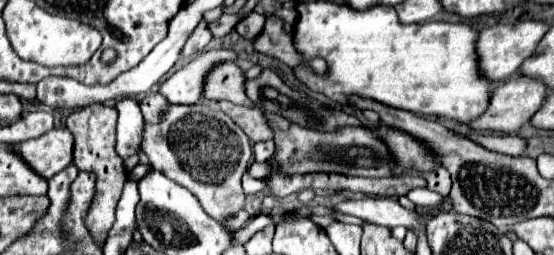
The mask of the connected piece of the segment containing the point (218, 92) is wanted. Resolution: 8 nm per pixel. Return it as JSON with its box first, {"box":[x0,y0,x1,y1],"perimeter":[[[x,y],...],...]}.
{"box":[203,61,253,107],"perimeter":[[[223,61],[219,65],[215,65],[203,81],[203,99],[207,101],[231,101],[237,105],[249,105],[253,107],[253,103],[245,97],[243,91],[243,71],[233,63],[233,61]]]}

